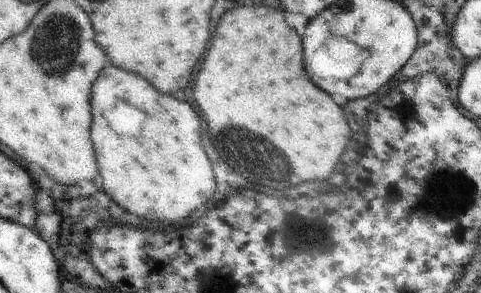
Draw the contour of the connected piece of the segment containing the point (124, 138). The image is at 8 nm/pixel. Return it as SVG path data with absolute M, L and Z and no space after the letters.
M110 65L94 83L90 107L100 186L128 213L178 223L214 195L216 178L200 143L202 123L188 103L162 95L146 78Z

